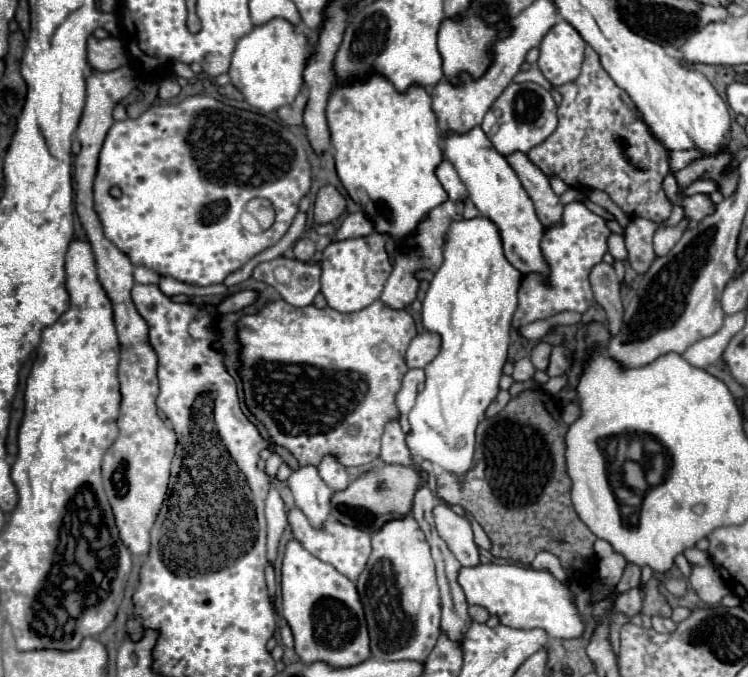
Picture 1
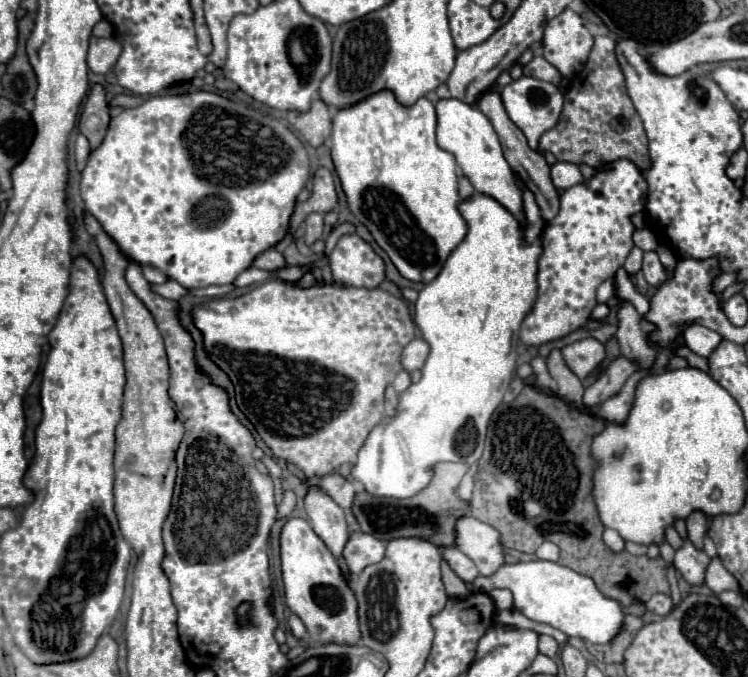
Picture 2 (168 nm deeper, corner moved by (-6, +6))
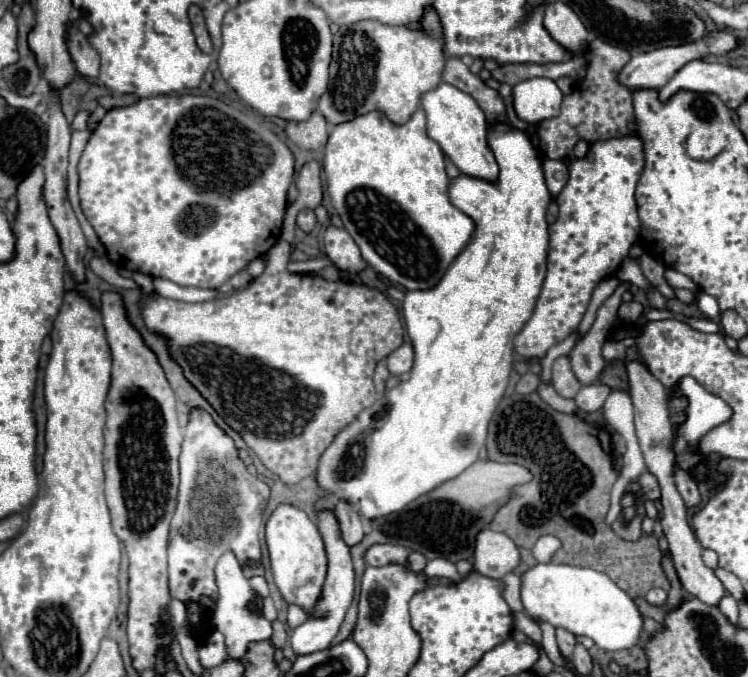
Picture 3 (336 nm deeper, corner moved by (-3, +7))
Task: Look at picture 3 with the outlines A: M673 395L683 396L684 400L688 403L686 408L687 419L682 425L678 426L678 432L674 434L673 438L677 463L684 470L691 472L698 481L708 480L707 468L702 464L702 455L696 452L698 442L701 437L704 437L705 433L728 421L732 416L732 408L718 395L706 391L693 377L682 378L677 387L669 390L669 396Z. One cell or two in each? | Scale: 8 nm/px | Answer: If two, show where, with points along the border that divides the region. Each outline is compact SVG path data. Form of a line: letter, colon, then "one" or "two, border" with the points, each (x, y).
A: one

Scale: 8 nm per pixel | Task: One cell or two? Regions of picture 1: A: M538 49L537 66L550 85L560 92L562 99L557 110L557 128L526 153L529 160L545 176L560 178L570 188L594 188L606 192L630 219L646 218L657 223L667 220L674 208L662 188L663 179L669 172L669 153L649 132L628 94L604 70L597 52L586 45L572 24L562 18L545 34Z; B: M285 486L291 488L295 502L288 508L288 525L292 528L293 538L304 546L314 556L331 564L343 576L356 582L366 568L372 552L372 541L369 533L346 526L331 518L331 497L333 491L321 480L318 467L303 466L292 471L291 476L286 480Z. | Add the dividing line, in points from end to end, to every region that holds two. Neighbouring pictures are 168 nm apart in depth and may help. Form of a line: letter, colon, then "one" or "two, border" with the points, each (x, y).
A: two, border (586, 45), (579, 73), (571, 81), (555, 88)
B: two, border (292, 506), (295, 506), (315, 528), (321, 528), (324, 522), (330, 518)

